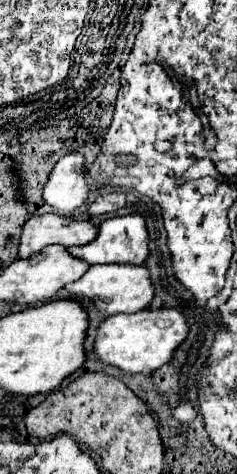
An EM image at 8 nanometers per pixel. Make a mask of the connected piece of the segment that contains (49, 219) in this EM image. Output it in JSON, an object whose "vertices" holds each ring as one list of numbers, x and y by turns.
{"vertices":[[42,214,34,216,24,224,20,238,20,258,30,258,50,244,80,246,88,244,98,236,98,224,80,222,66,216]]}

